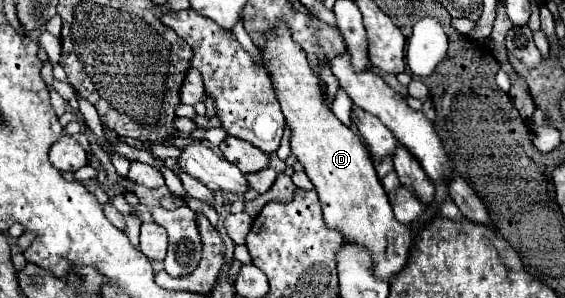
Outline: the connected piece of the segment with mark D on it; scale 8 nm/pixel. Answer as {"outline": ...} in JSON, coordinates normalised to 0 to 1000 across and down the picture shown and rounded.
{"outline":[[[492,87],[481,114],[474,114],[464,181],[467,221],[485,282],[485,309],[496,336],[499,383],[517,436],[517,517],[538,557],[566,658],[577,758],[598,772],[612,812],[627,812],[651,839],[655,866],[662,872],[658,913],[665,933],[690,946],[722,879],[729,779],[719,752],[697,732],[694,691],[673,597],[665,591],[648,490],[573,349],[563,262],[549,235],[538,168],[517,141],[506,87]]]}

